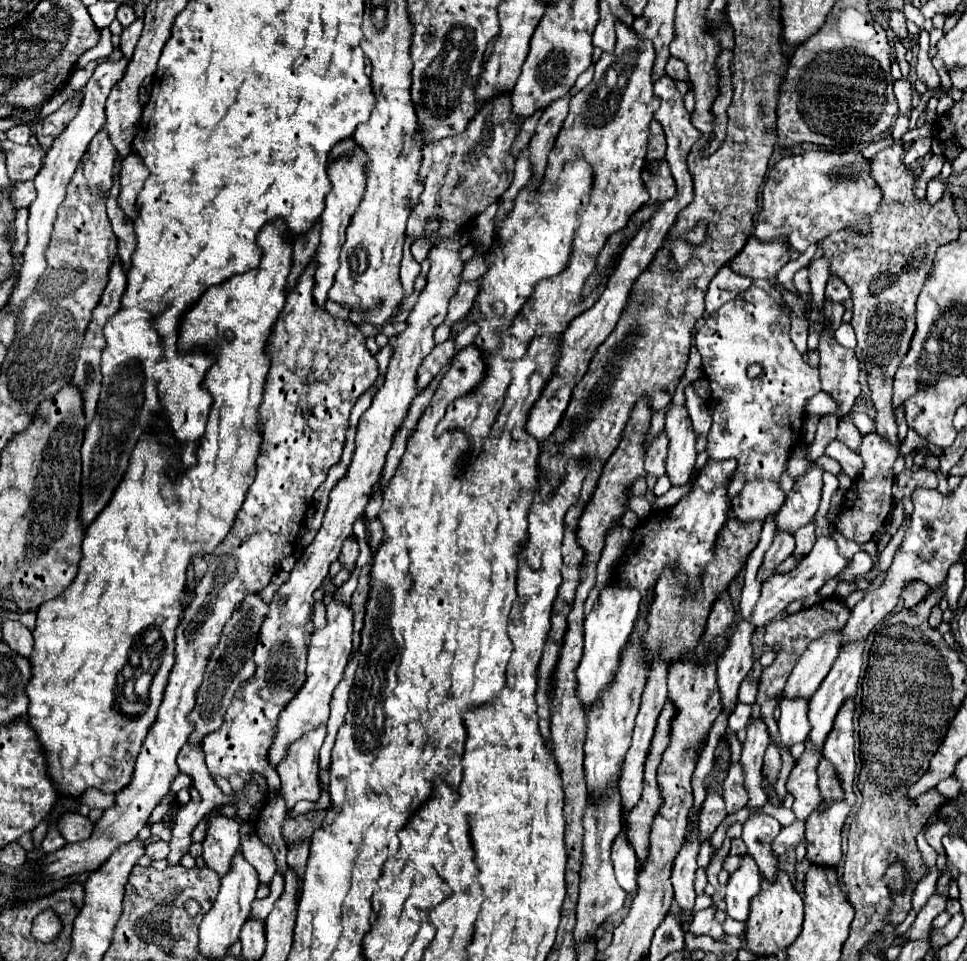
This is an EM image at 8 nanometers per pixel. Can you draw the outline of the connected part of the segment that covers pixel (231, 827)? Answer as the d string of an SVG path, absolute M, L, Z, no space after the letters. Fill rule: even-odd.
M210 814L208 832L202 846L204 846L202 858L206 866L222 878L230 870L232 858L240 848L238 822L220 814Z

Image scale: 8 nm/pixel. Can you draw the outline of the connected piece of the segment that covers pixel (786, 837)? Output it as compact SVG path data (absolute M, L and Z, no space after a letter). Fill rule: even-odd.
M796 820L792 826L786 826L780 830L780 834L774 838L774 844L772 844L772 852L776 856L784 854L790 846L798 844L800 840L804 840L804 822L802 820Z

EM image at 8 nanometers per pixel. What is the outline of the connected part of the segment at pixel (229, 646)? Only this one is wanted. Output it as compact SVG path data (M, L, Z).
M258 594L246 596L242 608L234 612L230 622L226 622L226 628L222 630L222 640L218 642L218 646L214 646L214 656L210 658L210 664L206 668L206 680L198 690L198 704L194 712L190 712L190 720L196 726L194 732L190 734L188 740L190 744L200 744L208 732L214 732L222 726L226 708L232 704L234 692L240 688L242 682L246 682L254 674L256 664L252 662L252 650L258 640L258 628L262 624L262 616L266 616L266 608L268 604L264 600L258 600Z

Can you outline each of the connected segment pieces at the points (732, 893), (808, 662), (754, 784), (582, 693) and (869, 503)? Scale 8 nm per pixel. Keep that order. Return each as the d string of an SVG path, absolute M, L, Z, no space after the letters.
M742 854L740 858L742 858L742 866L730 876L726 884L724 902L730 918L738 922L746 922L750 912L750 900L754 894L760 892L762 876L758 872L758 864L754 864L754 858L750 858L748 854Z
M826 632L808 644L806 652L796 662L792 674L786 680L784 696L812 696L818 684L826 678L826 672L834 664L842 644L840 632Z
M756 718L748 728L748 738L742 746L742 770L744 770L744 780L746 780L746 788L750 794L750 802L748 806L752 810L758 810L764 802L768 802L766 794L760 788L760 780L762 780L762 760L764 760L764 752L770 744L770 736L766 730L766 724L762 718Z
M606 584L600 590L600 596L592 606L592 612L586 616L586 620L584 620L584 640L586 640L584 658L576 670L578 698L582 700L582 704L586 708L590 708L588 704L594 704L594 696L598 696L598 692L606 684L610 684L610 680L614 678L614 672L616 672L618 660L620 660L620 652L628 642L628 636L634 628L634 620L638 618L640 600L642 600L642 594L632 586Z
M866 434L862 438L858 454L864 460L864 472L848 488L848 492L844 496L844 506L842 506L842 510L834 522L834 528L844 538L854 540L858 544L864 544L864 542L872 540L872 536L878 532L878 528L882 524L886 524L886 518L892 510L892 504L894 504L894 498L892 498L892 484L894 484L892 466L894 466L894 460L898 458L898 450L890 442L880 438L878 434Z

